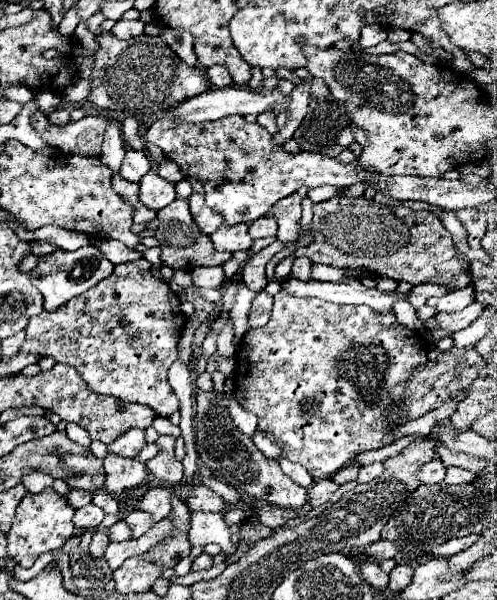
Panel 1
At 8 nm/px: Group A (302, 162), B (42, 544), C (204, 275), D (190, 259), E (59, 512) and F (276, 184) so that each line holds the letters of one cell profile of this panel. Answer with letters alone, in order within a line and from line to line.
A F
B E
C
D

